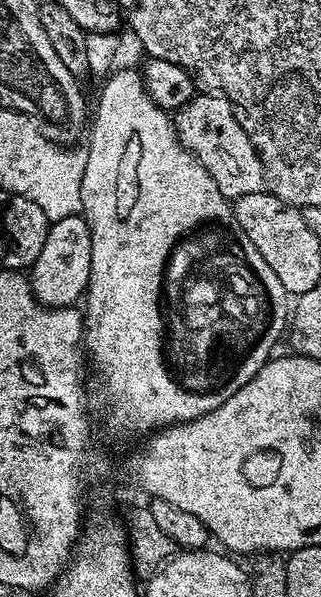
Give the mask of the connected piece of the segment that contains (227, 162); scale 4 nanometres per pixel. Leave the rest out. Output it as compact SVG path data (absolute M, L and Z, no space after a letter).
M195 94L183 107L176 109L175 127L181 145L205 167L215 186L219 186L227 198L255 194L266 187L261 153L255 150L243 126L239 126L233 113L233 103L226 96Z

